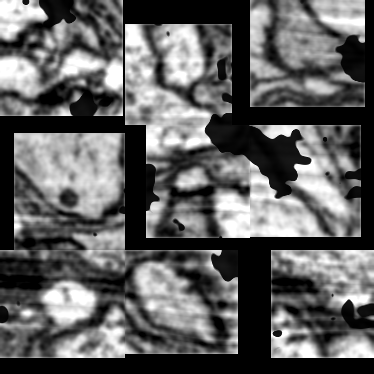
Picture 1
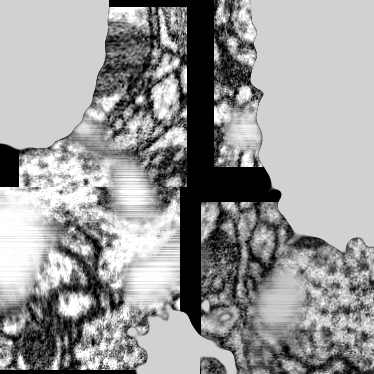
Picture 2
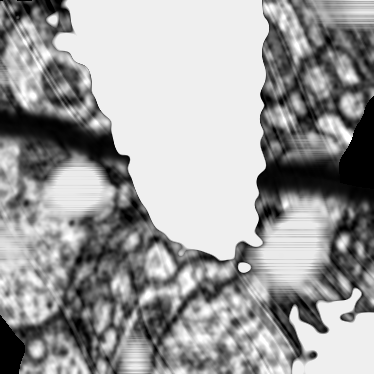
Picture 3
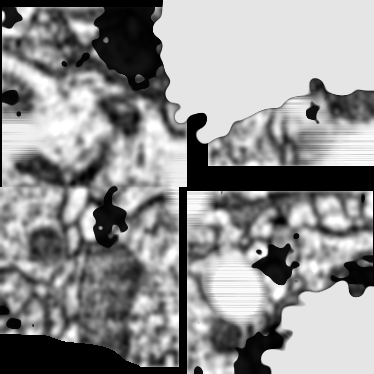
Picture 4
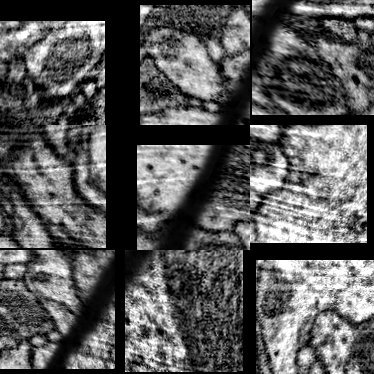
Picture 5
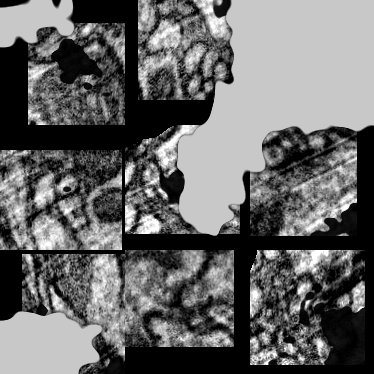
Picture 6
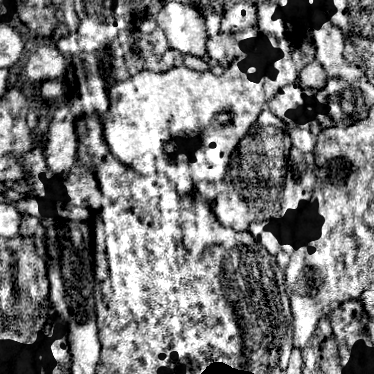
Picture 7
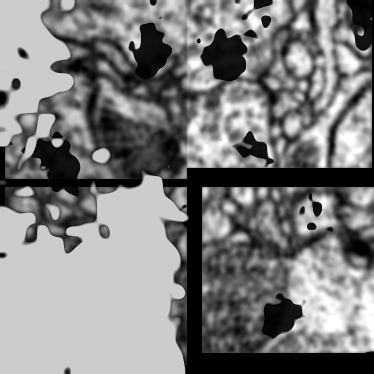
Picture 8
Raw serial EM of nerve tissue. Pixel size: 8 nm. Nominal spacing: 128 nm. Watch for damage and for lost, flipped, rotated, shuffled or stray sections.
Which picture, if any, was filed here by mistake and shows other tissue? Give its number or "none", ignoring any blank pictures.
1

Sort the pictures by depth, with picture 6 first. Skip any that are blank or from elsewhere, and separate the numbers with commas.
6, 3, 8, 2, 4, 7, 5

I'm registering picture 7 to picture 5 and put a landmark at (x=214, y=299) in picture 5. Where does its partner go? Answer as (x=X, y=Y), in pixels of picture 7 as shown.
(x=260, y=298)

